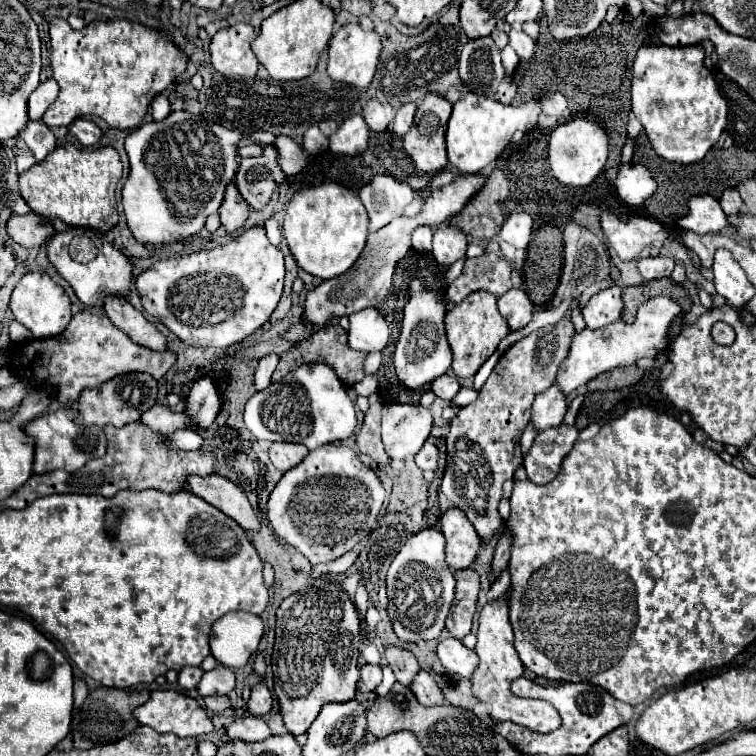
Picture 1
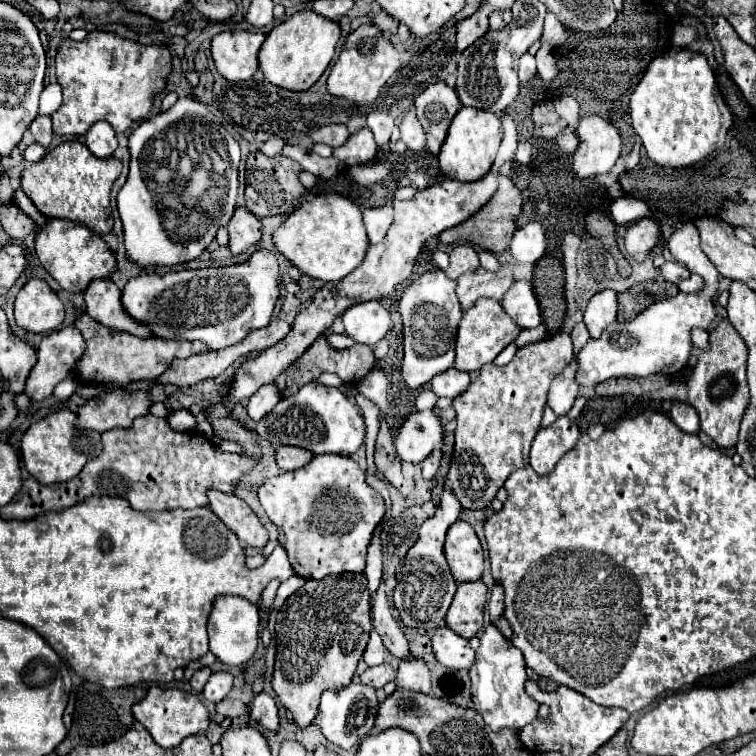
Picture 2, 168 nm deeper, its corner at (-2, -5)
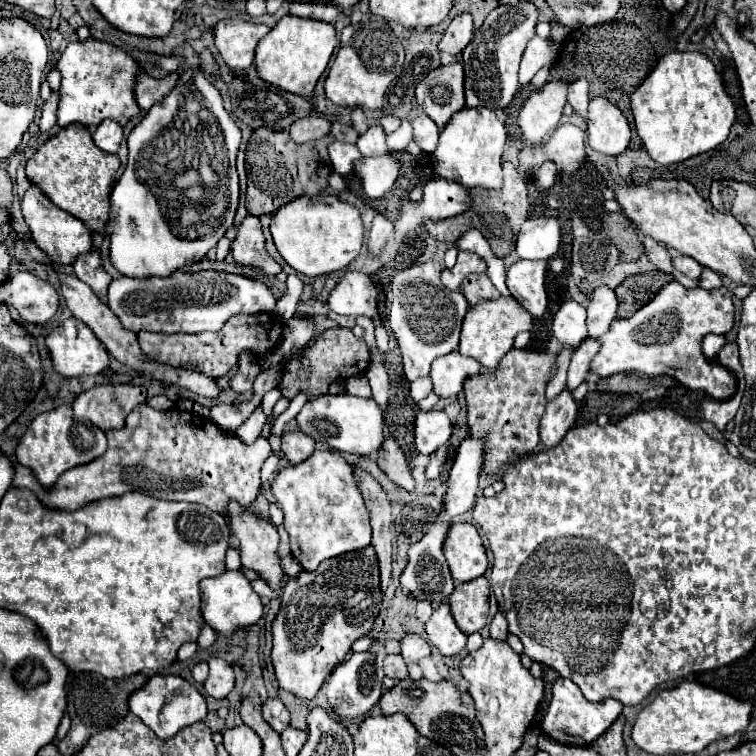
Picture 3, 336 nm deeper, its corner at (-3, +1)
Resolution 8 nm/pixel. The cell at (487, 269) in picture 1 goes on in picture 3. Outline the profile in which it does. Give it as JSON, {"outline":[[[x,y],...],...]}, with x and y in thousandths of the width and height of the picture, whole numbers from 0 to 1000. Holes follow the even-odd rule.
{"outline":[[[643,362],[619,365],[616,376],[611,376],[611,389],[616,392],[622,405],[632,402],[635,397],[656,397],[661,392],[661,386],[653,381],[653,376],[648,373],[648,368]]]}

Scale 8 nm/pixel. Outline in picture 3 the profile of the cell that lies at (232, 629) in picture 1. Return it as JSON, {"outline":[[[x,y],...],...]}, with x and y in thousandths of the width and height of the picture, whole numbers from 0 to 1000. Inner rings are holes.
{"outline":[[[317,754],[294,757],[283,765],[270,765],[265,770],[265,786],[267,786],[267,815],[270,820],[296,841],[307,841],[310,833],[320,828],[333,828],[347,817],[347,794],[333,780],[331,767]]]}

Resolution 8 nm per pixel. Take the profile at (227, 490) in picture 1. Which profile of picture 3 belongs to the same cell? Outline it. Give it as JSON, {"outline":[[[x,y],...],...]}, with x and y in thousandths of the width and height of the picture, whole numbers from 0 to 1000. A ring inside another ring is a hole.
{"outline":[[[304,667],[304,677],[302,677],[304,688],[307,688],[307,704],[312,706],[312,712],[317,714],[317,735],[320,735],[320,749],[331,751],[336,757],[341,757],[341,762],[347,767],[352,767],[352,772],[370,788],[370,778],[376,775],[376,754],[373,754],[373,743],[368,735],[368,722],[370,722],[370,709],[365,704],[365,698],[352,690],[344,688],[341,683],[331,680],[328,675],[315,672],[315,667]]]}

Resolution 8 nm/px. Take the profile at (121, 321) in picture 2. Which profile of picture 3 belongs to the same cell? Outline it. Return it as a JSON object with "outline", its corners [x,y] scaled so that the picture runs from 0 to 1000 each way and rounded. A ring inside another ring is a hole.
{"outline":[[[119,331],[116,336],[106,336],[98,349],[98,362],[114,373],[124,389],[140,399],[140,386],[143,386],[143,376],[146,376],[146,365],[140,362],[140,357],[135,354],[135,344],[132,344],[132,333],[130,331]]]}

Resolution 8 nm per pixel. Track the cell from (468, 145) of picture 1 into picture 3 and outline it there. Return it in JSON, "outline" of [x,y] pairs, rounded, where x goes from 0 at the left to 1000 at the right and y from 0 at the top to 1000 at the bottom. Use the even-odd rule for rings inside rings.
{"outline":[[[632,140],[632,143],[614,143],[603,148],[603,153],[587,167],[582,177],[582,190],[574,201],[574,225],[582,235],[598,238],[611,243],[614,249],[646,249],[661,251],[664,249],[664,220],[661,209],[669,190],[669,167],[659,159],[656,148]]]}

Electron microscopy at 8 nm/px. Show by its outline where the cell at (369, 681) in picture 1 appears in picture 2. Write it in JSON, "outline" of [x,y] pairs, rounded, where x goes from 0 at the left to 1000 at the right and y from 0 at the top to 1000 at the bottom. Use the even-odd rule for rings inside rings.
{"outline":[[[504,878],[504,881],[496,881],[496,884],[485,884],[478,894],[472,894],[472,899],[483,907],[507,910],[515,899],[522,899],[522,886],[515,878]]]}

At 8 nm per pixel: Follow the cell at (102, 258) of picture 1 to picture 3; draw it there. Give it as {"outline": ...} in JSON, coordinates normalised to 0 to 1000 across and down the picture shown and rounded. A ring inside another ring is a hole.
{"outline":[[[42,243],[32,262],[29,262],[29,283],[32,283],[32,291],[42,307],[42,315],[45,320],[77,349],[95,349],[101,344],[103,336],[114,336],[122,331],[122,312],[119,312],[119,304],[111,299],[108,291],[103,291],[101,286],[74,275],[61,259],[58,254]]]}

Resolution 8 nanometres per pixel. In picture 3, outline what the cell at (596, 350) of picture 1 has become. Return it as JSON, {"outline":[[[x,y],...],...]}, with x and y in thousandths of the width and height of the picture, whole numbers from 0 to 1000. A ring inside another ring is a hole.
{"outline":[[[889,370],[860,402],[847,407],[833,421],[815,421],[807,437],[794,444],[794,466],[786,471],[780,489],[794,500],[817,492],[844,492],[854,497],[881,495],[911,516],[931,516],[937,524],[960,529],[974,519],[974,503],[966,489],[937,479],[929,466],[934,442],[960,442],[971,431],[971,402],[960,381],[929,384],[905,381]]]}

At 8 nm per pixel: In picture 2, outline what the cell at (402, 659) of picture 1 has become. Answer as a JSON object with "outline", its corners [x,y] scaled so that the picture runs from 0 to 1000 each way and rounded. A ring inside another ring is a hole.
{"outline":[[[504,770],[499,788],[496,788],[496,799],[493,799],[493,828],[501,836],[501,841],[507,844],[509,857],[525,870],[525,873],[546,873],[541,865],[541,852],[538,844],[533,841],[530,828],[525,825],[525,820],[517,812],[515,804],[515,794],[509,788],[509,772]]]}

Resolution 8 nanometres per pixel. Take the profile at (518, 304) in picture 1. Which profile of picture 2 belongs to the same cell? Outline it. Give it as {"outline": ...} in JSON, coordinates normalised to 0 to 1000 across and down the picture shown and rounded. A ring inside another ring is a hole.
{"outline":[[[697,370],[681,373],[671,384],[663,402],[665,402],[665,410],[681,423],[684,431],[708,434],[716,429],[716,413],[713,413],[713,402],[705,389],[702,373],[697,373]]]}

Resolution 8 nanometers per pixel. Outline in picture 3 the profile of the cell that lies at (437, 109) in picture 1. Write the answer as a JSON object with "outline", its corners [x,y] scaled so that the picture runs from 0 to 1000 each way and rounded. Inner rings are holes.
{"outline":[[[611,79],[595,87],[579,87],[566,95],[550,114],[550,132],[556,143],[587,169],[595,156],[611,146],[614,138],[614,90]]]}

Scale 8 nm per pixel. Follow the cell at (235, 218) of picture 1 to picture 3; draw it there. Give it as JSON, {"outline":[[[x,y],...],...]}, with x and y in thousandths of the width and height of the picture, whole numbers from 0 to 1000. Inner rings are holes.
{"outline":[[[328,283],[323,288],[323,294],[315,299],[312,317],[307,320],[307,339],[315,349],[336,352],[347,362],[354,362],[354,365],[357,362],[365,365],[373,357],[373,352],[354,339],[352,325],[349,325],[349,310],[347,310],[344,291],[333,283]]]}

